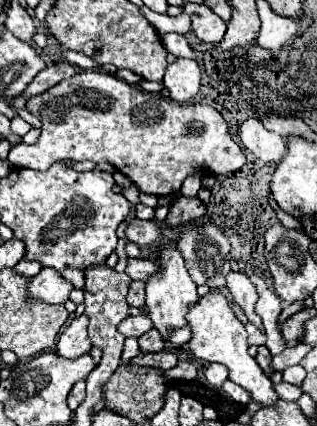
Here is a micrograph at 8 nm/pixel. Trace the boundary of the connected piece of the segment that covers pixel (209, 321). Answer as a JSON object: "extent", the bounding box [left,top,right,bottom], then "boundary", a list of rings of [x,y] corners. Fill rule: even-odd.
{"extent":[186,291,278,405],"boundary":[[[210,291],[204,297],[200,297],[196,303],[192,303],[186,319],[188,319],[188,327],[192,329],[188,349],[194,357],[204,359],[208,363],[226,365],[230,371],[230,379],[240,387],[244,387],[252,395],[252,401],[258,401],[264,405],[272,405],[278,401],[278,395],[272,389],[272,381],[264,375],[256,359],[250,357],[248,353],[248,341],[246,341],[248,333],[244,325],[236,319],[228,299],[220,291]]]}

